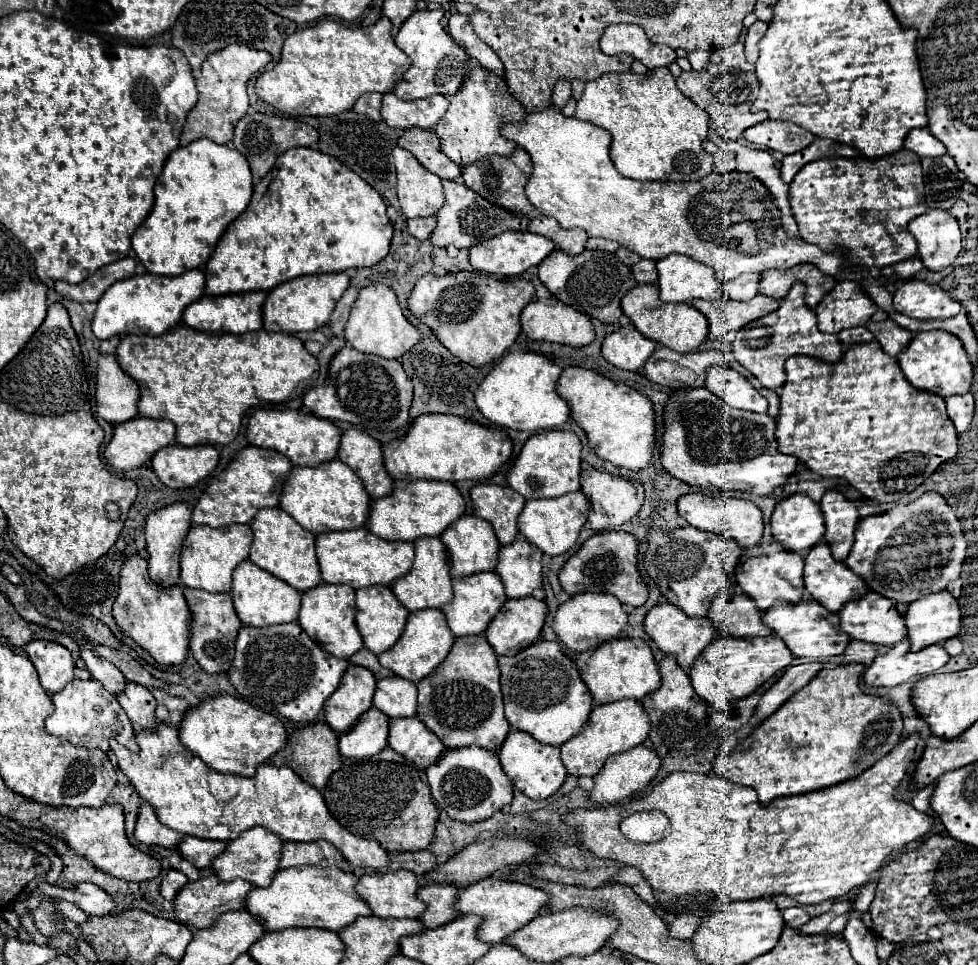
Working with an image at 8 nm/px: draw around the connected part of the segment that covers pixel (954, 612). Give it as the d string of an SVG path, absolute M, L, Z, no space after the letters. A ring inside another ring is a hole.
M948 590L928 594L912 602L904 618L910 650L922 650L926 646L946 642L948 638L958 636L962 624L960 606Z

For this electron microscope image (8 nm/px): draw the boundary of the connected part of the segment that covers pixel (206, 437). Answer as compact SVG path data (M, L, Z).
M176 324L168 334L136 336L128 334L120 340L116 358L120 368L140 386L138 414L148 418L164 418L176 426L176 442L182 446L210 444L226 446L240 430L246 410L262 402L286 402L292 390L318 372L318 360L304 348L304 344L284 332L246 332L246 334L206 334L192 330L186 324Z

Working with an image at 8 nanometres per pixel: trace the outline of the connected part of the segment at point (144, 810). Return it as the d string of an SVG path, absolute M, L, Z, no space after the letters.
M142 802L138 808L138 820L134 828L134 838L142 844L158 844L164 848L176 848L182 834L160 824L154 808L148 802Z

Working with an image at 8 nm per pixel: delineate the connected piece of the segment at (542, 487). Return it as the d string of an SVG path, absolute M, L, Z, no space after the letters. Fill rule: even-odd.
M544 430L528 438L522 446L514 466L506 474L508 486L520 492L526 500L532 498L556 498L568 492L580 490L580 452L582 444L574 432Z

